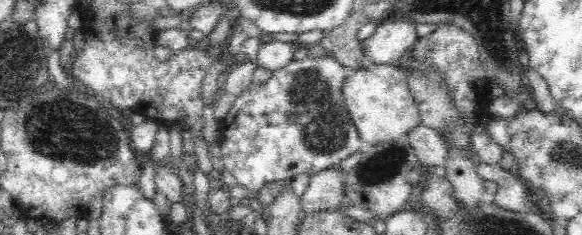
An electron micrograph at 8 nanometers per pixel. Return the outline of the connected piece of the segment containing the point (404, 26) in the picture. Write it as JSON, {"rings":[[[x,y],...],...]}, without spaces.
{"rings":[[[391,18],[378,25],[369,38],[360,41],[362,59],[376,65],[400,63],[409,55],[417,39],[412,22]]]}

